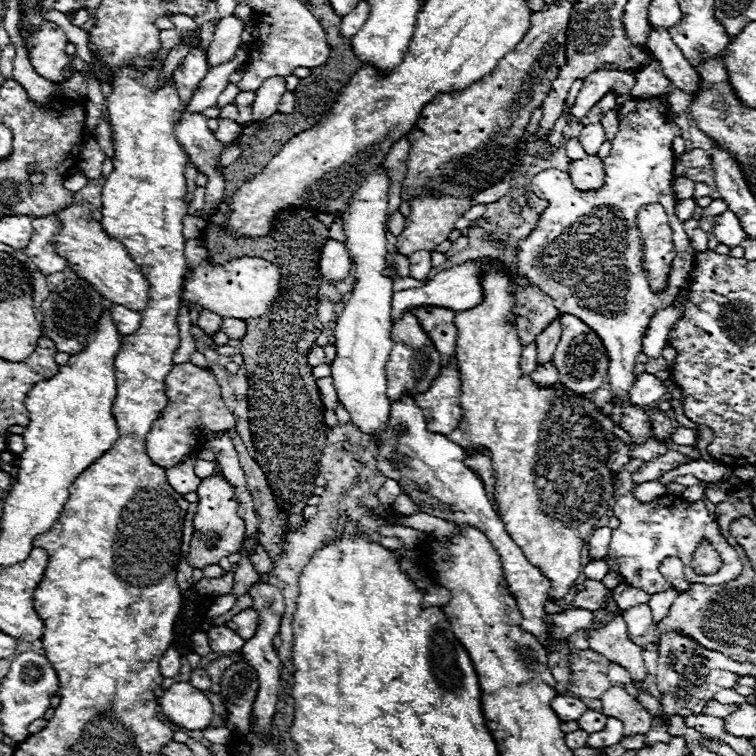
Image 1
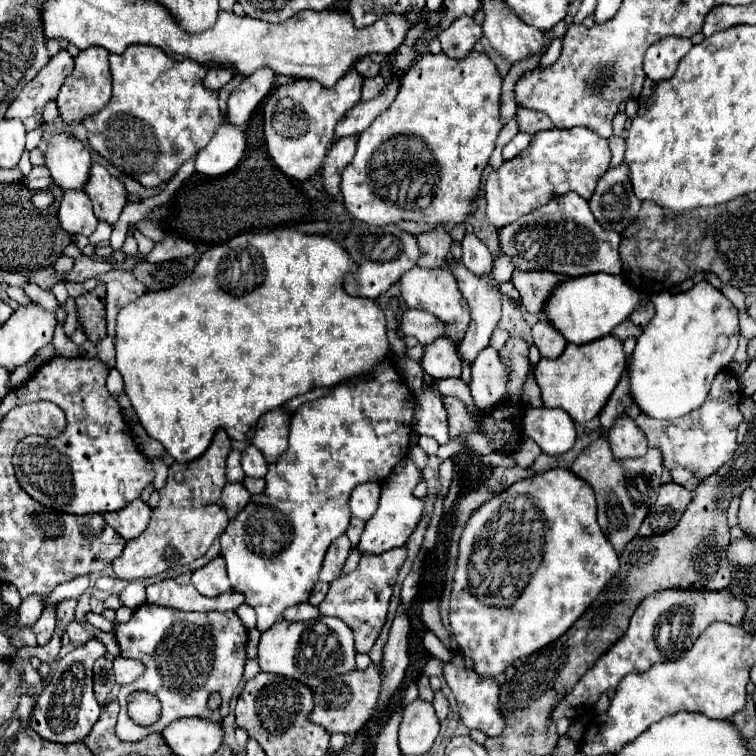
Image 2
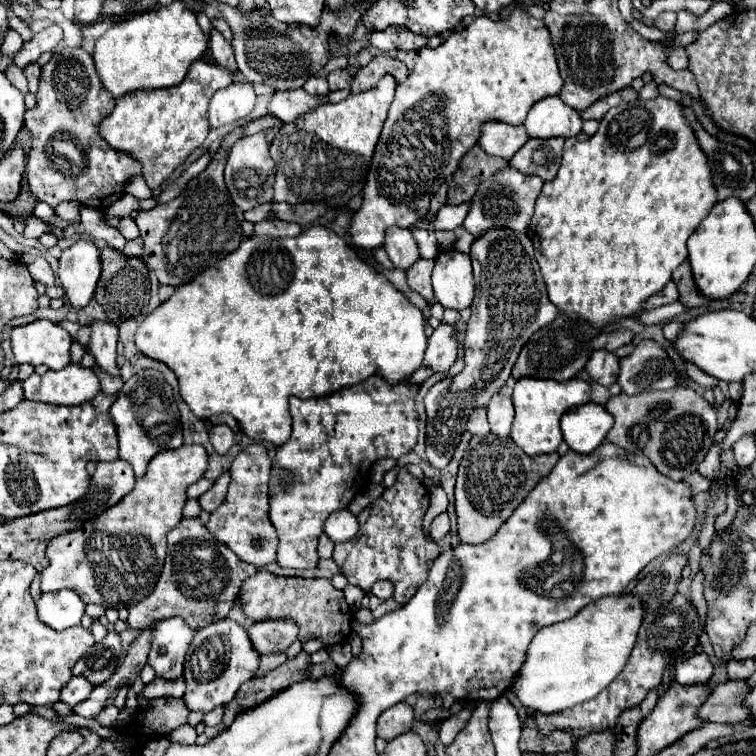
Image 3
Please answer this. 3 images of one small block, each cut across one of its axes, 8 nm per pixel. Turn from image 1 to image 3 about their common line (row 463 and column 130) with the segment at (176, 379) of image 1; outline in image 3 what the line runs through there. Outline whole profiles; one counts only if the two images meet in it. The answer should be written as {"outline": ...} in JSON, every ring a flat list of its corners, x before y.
{"outline":[[82,48,54,52,52,60,42,66,36,100,38,104,26,110,24,116,24,124,32,134,26,162,32,196,50,208,74,200,82,206,106,210,120,200,126,182,142,174,142,164,134,156,114,150,98,134,100,122,112,112,116,102,100,84,92,56]]}

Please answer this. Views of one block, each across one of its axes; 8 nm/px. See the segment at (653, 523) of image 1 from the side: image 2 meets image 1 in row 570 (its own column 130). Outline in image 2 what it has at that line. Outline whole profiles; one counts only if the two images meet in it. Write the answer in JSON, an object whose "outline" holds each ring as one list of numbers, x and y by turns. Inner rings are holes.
{"outline":[[142,604,140,608,136,608,130,622,118,624,116,640,120,646,120,656,134,658,144,664,144,674,138,680,134,680,132,684,122,686,120,694,118,694,120,716,118,716,116,734,120,740,136,742,140,738,146,738,152,732,162,732,170,722,174,722,178,718,186,718,186,716,200,716,200,718,208,718,212,722,224,720,224,716,228,714,228,708,230,708,232,694,242,680,242,670,244,670,244,662,246,662,246,644,248,644,248,630,232,610,228,610,228,612,180,612,176,608],[132,692,148,692,162,702,162,716,158,718,156,724,138,726,132,722,132,718,128,716,128,696],[214,692,220,694,220,698,222,698,222,704,218,710,208,708,208,698]]}

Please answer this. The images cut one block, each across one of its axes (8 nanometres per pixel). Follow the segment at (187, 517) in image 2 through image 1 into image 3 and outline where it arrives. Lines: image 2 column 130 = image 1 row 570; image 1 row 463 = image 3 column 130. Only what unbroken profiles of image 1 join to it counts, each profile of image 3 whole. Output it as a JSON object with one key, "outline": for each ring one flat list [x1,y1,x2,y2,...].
{"outline":[[200,444,182,446,176,450,164,450,152,458,148,472,136,478,136,486,118,504,108,508,104,514,88,520,82,528,60,534,52,538,46,546,48,566,40,572,40,590,58,592,62,588,74,590,86,604,100,604,104,608,130,608,132,604,144,600,160,578,164,558,166,558,166,534,180,522,182,506,186,502,186,488,202,478,208,466,206,450]]}

